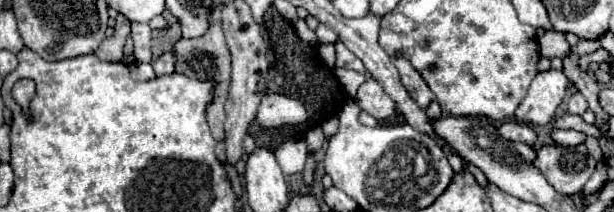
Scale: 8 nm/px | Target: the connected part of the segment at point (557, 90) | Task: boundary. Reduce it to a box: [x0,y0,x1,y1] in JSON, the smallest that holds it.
[515,69,569,125]

